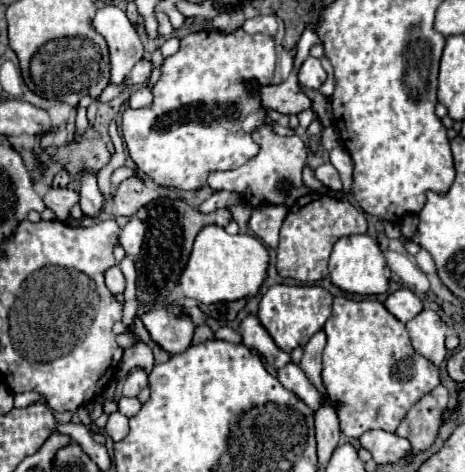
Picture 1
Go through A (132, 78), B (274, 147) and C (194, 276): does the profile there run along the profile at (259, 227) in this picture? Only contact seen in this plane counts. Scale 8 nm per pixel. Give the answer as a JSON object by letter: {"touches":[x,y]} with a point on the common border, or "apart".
{"A":"apart","B":{"touches":[268,203]},"C":{"touches":[262,242]}}

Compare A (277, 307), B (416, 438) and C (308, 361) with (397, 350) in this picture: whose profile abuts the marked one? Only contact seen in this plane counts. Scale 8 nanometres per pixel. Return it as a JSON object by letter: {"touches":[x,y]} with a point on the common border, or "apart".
{"A":{"touches":[329,314]},"B":{"touches":[414,405]},"C":{"touches":[322,365]}}

